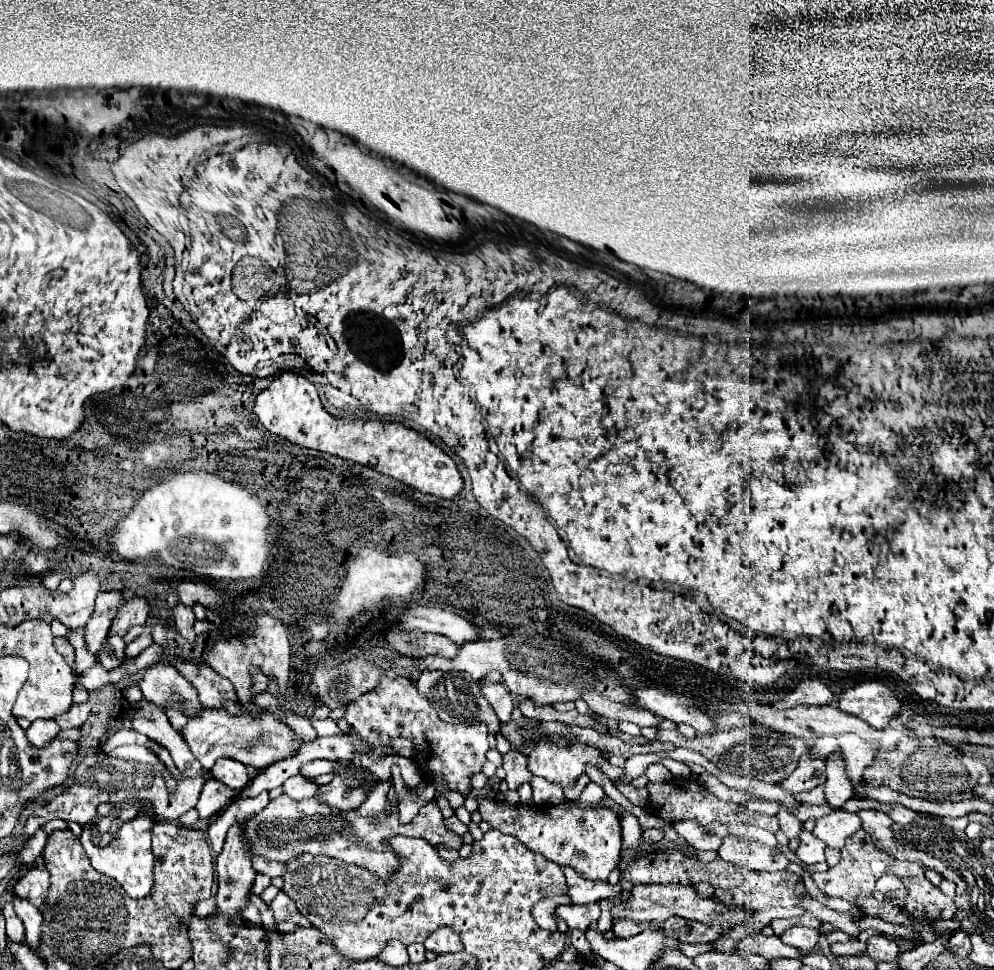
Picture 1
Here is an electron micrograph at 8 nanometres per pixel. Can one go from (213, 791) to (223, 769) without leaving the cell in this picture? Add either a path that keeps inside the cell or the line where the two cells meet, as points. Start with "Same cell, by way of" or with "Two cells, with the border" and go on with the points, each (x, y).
Two cells, with the border (207, 776), (219, 780), (228, 788), (231, 788), (231, 791), (235, 791), (237, 795)

